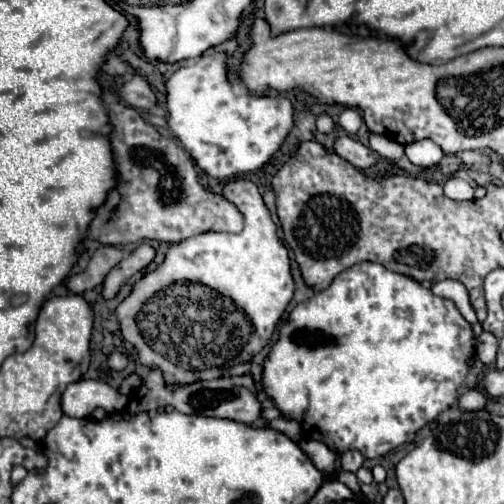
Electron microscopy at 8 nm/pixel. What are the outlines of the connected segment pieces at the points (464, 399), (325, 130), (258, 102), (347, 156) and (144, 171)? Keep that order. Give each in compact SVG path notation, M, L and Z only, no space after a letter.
M468 390L466 394L462 394L458 398L458 402L460 402L460 408L464 408L464 410L476 410L476 408L484 408L486 396L476 390Z
M320 114L318 120L316 120L316 128L318 128L318 132L322 132L322 134L330 134L330 132L336 130L336 124L332 122L332 118L330 118L328 114Z
M208 50L196 62L182 66L166 80L166 104L168 104L168 128L180 146L194 158L196 166L212 178L232 178L242 172L252 172L264 166L270 156L282 146L292 130L292 104L284 96L248 96L232 90L226 78L226 56Z
M346 134L334 138L332 150L338 156L342 156L344 160L348 160L358 170L368 170L368 168L372 168L376 164L374 152L370 148L366 148L364 144L356 142L352 136L346 136Z
M104 90L100 98L112 126L108 138L114 154L116 186L108 192L106 202L90 222L88 236L92 240L108 246L132 244L144 238L172 244L208 230L242 230L242 218L236 206L202 188L192 158L176 142L160 136L134 108L124 106L110 92Z

